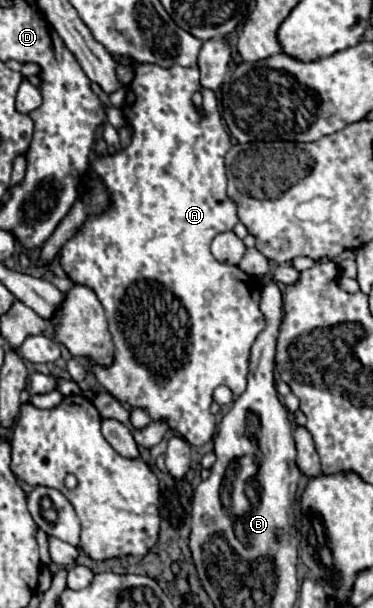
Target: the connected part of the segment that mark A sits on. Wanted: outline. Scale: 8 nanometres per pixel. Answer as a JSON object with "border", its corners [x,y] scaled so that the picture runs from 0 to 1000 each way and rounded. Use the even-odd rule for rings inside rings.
{"border":[[[378,105],[362,115],[362,128],[340,145],[340,161],[330,171],[330,191],[340,197],[340,204],[357,214],[357,230],[335,247],[319,247],[314,253],[298,257],[271,257],[260,263],[249,263],[249,280],[271,289],[271,296],[282,299],[287,313],[298,316],[298,342],[265,355],[239,355],[233,365],[212,375],[206,388],[196,388],[169,408],[164,408],[164,438],[180,447],[180,454],[201,464],[201,467],[223,467],[239,470],[260,490],[271,493],[282,516],[287,516],[287,530],[292,530],[292,546],[303,549],[303,563],[308,563],[308,595],[292,605],[271,605],[255,595],[244,595],[255,618],[265,622],[271,632],[282,632],[282,638],[335,668],[346,671],[389,671],[405,684],[405,691],[448,691],[458,707],[469,707],[485,720],[496,720],[512,734],[539,734],[555,724],[566,724],[571,711],[576,711],[576,688],[560,678],[566,668],[566,651],[571,641],[587,632],[603,632],[619,638],[625,648],[646,648],[657,641],[657,622],[662,622],[662,592],[668,592],[668,576],[673,566],[684,563],[689,549],[710,539],[710,523],[694,510],[694,484],[700,484],[700,467],[689,457],[662,454],[646,441],[635,438],[609,438],[592,434],[571,424],[571,418],[560,414],[560,401],[566,395],[603,378],[625,378],[625,372],[641,365],[635,359],[635,342],[630,336],[614,329],[614,322],[603,319],[603,306],[609,306],[609,289],[603,289],[603,266],[598,257],[609,253],[609,247],[619,243],[619,227],[609,207],[598,207],[587,181],[582,181],[582,161],[566,148],[539,145],[534,138],[534,118],[528,112],[432,112],[421,105]],[[539,148],[544,155],[544,174],[528,178],[512,164],[512,158]]]}

